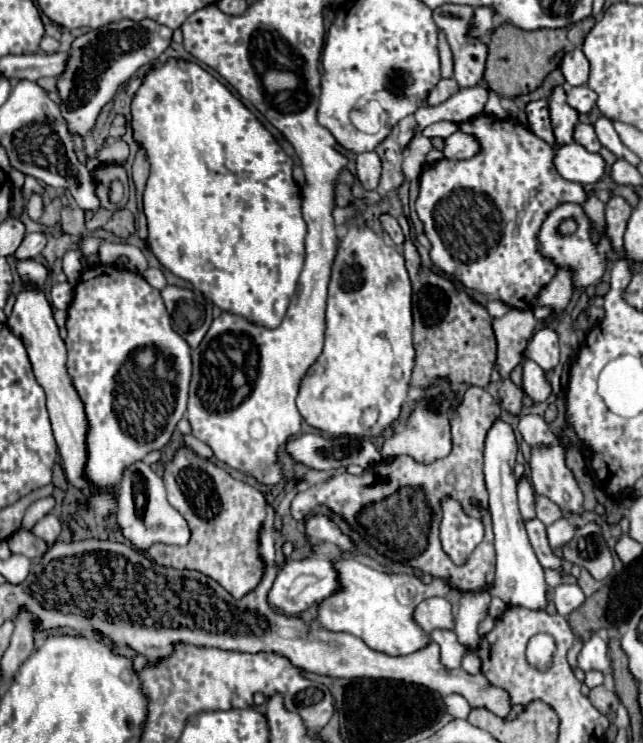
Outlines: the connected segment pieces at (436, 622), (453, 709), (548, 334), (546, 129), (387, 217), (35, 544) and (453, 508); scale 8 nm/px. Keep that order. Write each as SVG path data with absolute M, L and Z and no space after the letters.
M427 598L421 604L417 604L413 620L423 628L425 634L431 634L437 628L453 630L455 626L451 604L445 598Z
M451 694L451 696L445 696L445 706L447 706L447 712L453 716L453 718L467 718L471 706L469 702L459 696L459 694Z
M541 326L535 330L533 338L527 344L525 358L537 362L543 370L551 370L559 362L559 340L557 332L551 326Z
M529 102L525 106L525 112L527 112L527 122L529 122L529 128L541 138L545 140L547 144L555 144L555 136L553 136L553 130L551 130L551 120L549 120L549 108L547 106L533 106L533 102Z
M381 214L379 216L379 222L381 222L381 226L383 226L383 230L391 236L391 240L393 240L393 244L397 244L397 246L401 246L403 242L405 242L405 236L403 236L403 230L401 230L401 226L397 224L397 220L391 216L391 214Z
M17 530L9 540L7 540L7 544L9 544L9 550L13 552L13 554L23 554L23 556L27 556L27 558L39 558L39 556L43 556L45 554L45 550L47 550L47 544L41 540L41 538L37 538L33 532L27 532L27 530Z
M453 498L443 500L441 542L443 550L455 564L463 564L473 548L483 540L483 524L477 518L461 512L461 504Z

